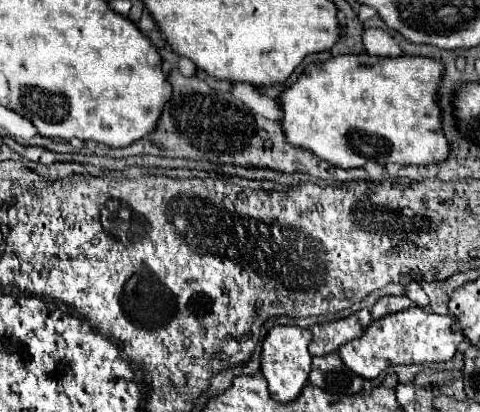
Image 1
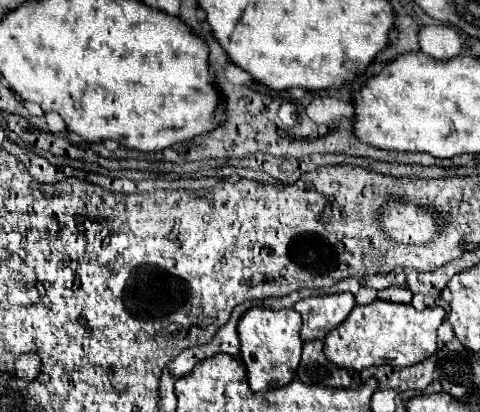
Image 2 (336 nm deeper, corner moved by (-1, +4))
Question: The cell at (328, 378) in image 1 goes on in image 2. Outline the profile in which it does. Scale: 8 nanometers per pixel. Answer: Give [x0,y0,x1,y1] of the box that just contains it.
[296,340,352,388]

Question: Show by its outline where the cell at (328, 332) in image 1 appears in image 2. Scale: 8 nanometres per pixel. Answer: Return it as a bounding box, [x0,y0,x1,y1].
[294,292,356,342]

